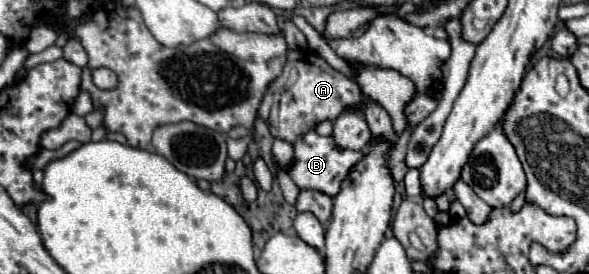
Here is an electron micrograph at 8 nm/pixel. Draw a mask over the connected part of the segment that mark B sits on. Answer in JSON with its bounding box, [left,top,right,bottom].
[290,131,366,197]

